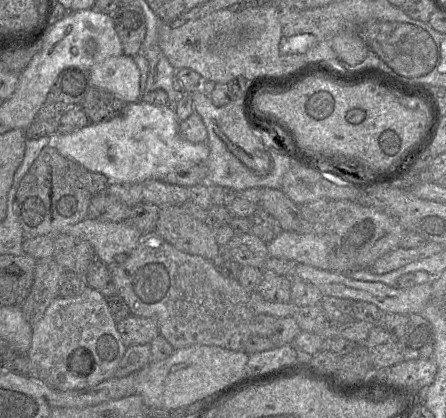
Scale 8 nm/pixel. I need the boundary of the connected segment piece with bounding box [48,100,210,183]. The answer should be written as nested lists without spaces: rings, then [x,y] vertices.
[[[142,100],[127,104],[123,113],[108,122],[87,126],[69,134],[49,135],[52,146],[63,156],[81,164],[87,171],[105,175],[110,183],[139,183],[146,180],[161,180],[183,165],[205,163],[210,149],[207,142],[193,143],[184,139],[179,131],[180,122],[171,106],[157,106]]]

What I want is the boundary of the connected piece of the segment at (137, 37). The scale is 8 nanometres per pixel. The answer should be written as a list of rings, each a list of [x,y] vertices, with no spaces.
[[[136,2],[121,4],[110,15],[123,46],[123,55],[134,58],[141,54],[147,28],[146,17],[142,8]]]

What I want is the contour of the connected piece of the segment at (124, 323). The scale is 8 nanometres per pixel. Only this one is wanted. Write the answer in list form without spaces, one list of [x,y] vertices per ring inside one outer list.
[[[132,314],[117,322],[117,330],[127,347],[138,344],[150,344],[160,334],[156,319]]]

